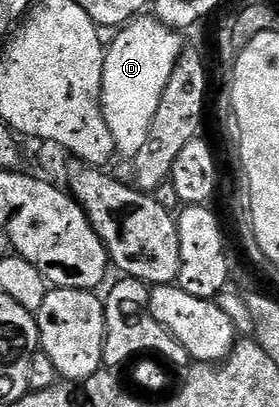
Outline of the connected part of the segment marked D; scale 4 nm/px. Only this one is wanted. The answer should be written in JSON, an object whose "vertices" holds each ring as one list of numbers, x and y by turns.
{"vertices":[[136,16,126,23,103,55,103,115,105,124,109,124,109,132,113,132,115,148,120,155,134,156,140,148,145,148,149,124,153,124,153,116,157,116,157,104,161,104,165,84,169,84,169,76,185,49,184,35,178,29,167,27,155,16,147,17]]}

